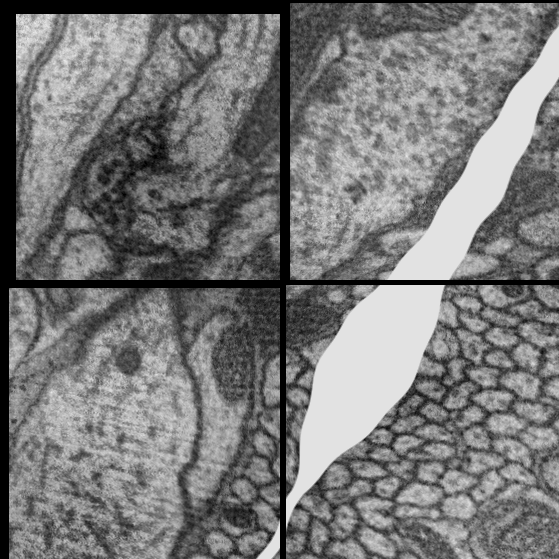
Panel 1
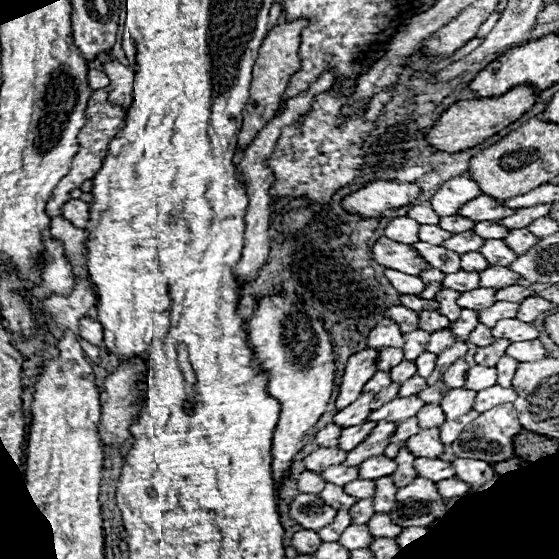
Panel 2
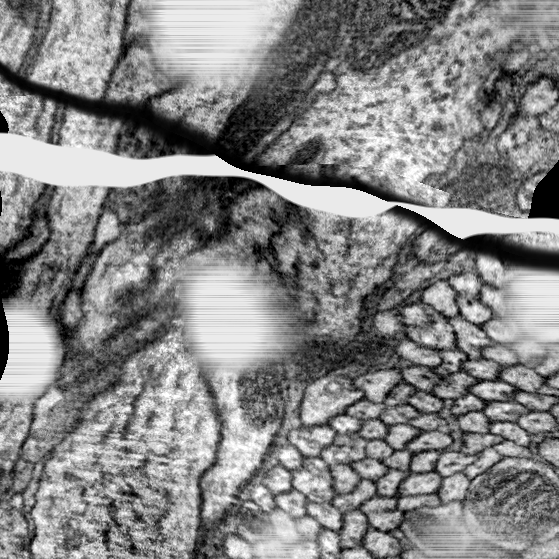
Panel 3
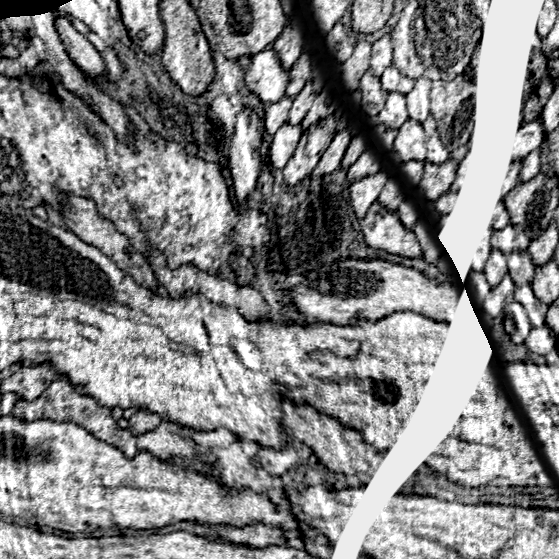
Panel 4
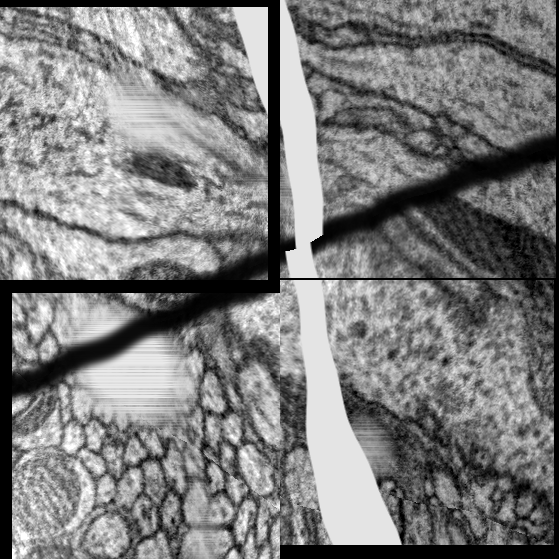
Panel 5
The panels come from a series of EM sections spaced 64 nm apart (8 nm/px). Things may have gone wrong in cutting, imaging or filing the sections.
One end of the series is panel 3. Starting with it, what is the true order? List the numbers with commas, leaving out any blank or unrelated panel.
3, 1, 5, 4, 2

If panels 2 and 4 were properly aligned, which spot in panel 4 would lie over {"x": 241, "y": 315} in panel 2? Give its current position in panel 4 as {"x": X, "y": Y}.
{"x": 288, "y": 317}

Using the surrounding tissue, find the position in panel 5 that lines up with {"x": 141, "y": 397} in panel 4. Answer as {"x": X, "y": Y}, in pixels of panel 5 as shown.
{"x": 427, "y": 160}

